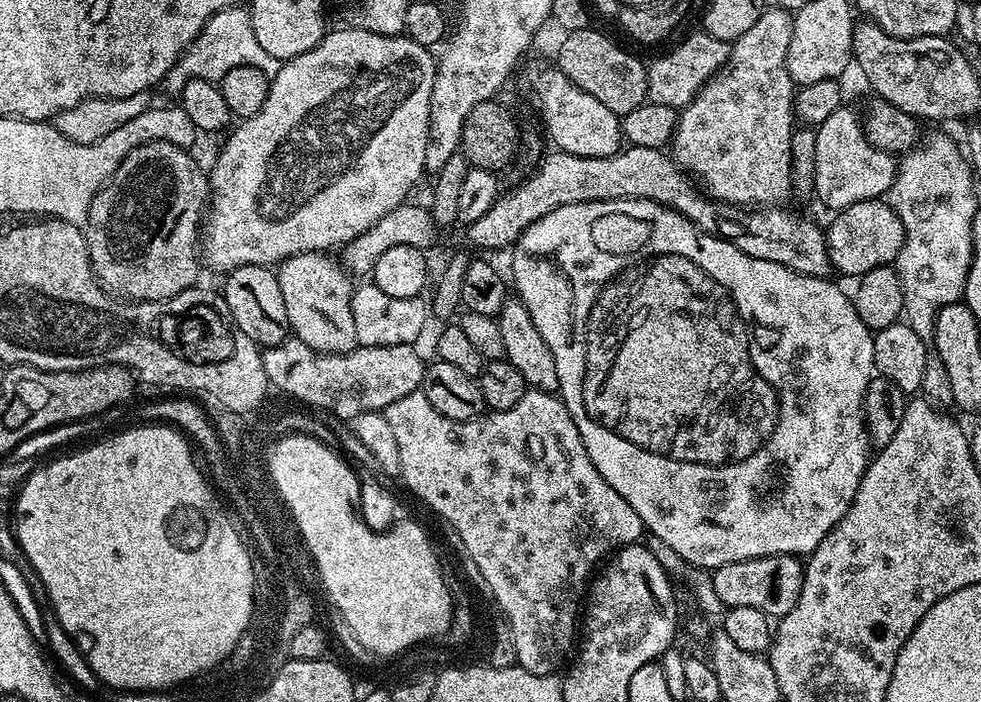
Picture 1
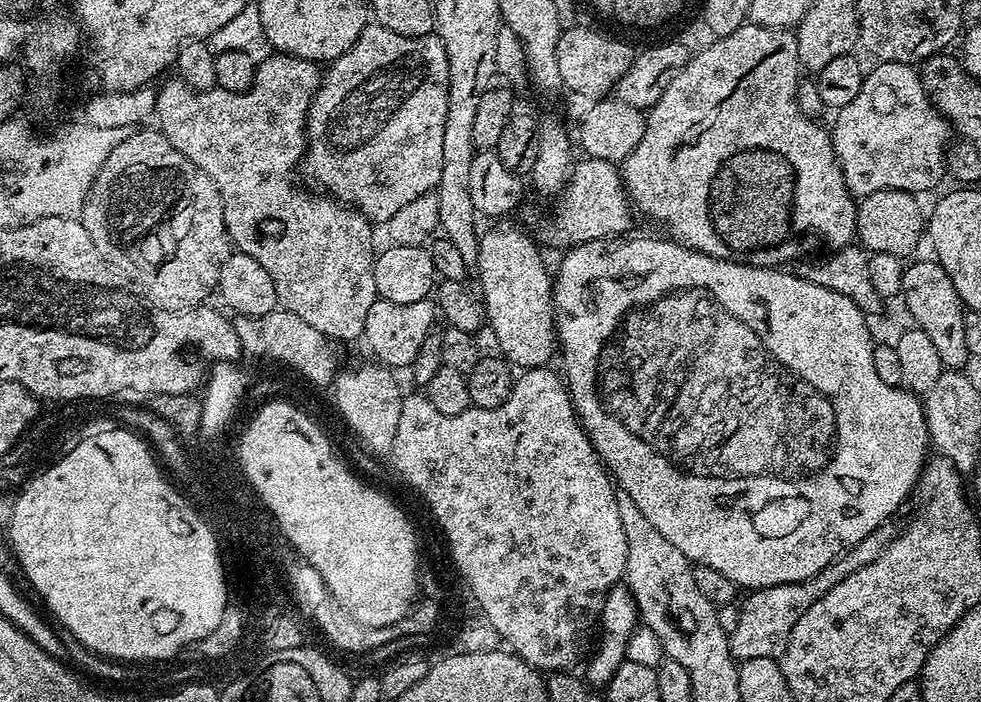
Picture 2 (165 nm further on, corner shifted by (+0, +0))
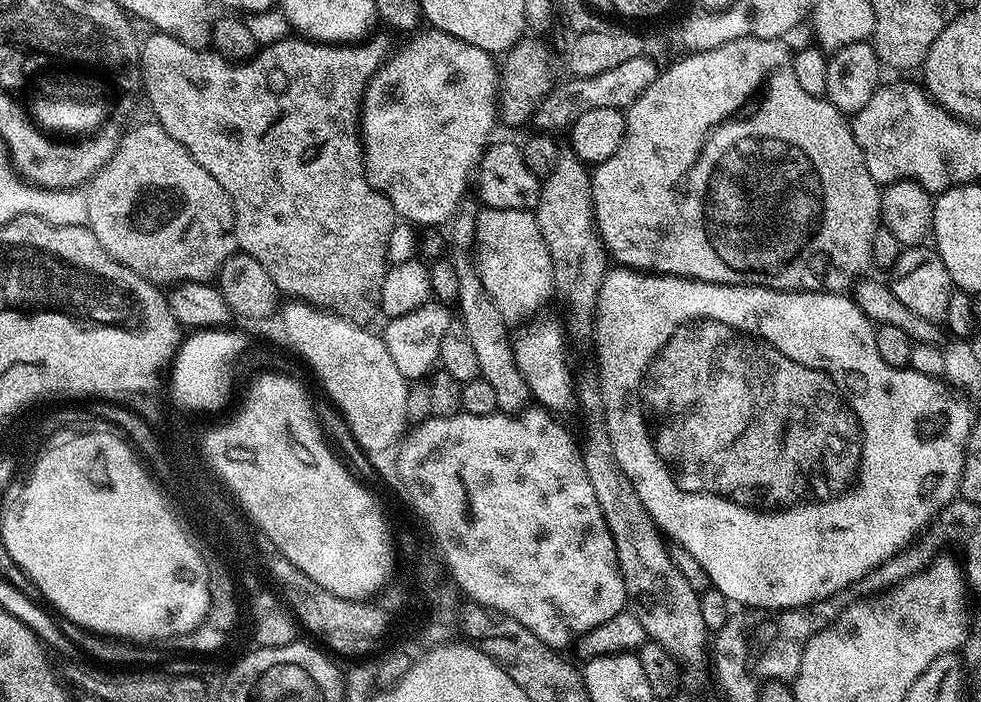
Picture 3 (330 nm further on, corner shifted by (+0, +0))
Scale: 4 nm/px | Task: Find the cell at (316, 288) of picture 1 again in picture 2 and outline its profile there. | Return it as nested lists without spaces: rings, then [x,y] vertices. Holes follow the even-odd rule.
[[[270,54],[266,59],[259,61],[256,69],[256,80],[250,86],[250,90],[245,92],[231,92],[230,90],[222,90],[217,87],[205,92],[195,92],[189,84],[185,84],[179,78],[167,80],[163,81],[163,83],[165,82],[164,85],[159,85],[156,93],[156,111],[154,116],[157,121],[160,119],[160,124],[158,124],[159,131],[164,133],[164,137],[168,139],[170,146],[174,146],[174,150],[186,154],[186,158],[190,158],[190,162],[194,162],[194,166],[198,166],[198,170],[205,172],[214,182],[214,186],[218,186],[218,194],[222,198],[222,206],[224,207],[224,221],[226,222],[228,239],[232,241],[235,251],[250,254],[250,258],[258,258],[258,263],[266,269],[266,274],[270,274],[270,278],[274,278],[276,298],[279,307],[283,311],[290,314],[298,314],[298,318],[302,318],[308,325],[314,326],[314,330],[322,330],[322,334],[333,342],[341,342],[340,340],[359,341],[364,334],[366,314],[370,314],[370,306],[374,306],[374,302],[378,299],[376,287],[374,286],[374,262],[376,261],[376,256],[374,251],[372,252],[373,221],[367,220],[355,208],[350,208],[347,204],[342,204],[339,200],[327,194],[303,196],[292,185],[292,171],[295,168],[297,171],[298,165],[303,161],[306,151],[308,111],[312,105],[312,98],[322,83],[321,65],[303,60],[300,57]]]

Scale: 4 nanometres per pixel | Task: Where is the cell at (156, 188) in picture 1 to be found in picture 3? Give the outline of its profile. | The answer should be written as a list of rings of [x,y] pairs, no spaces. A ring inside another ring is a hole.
[[[155,122],[129,127],[125,131],[114,158],[110,158],[107,166],[88,181],[86,203],[87,227],[92,229],[94,238],[98,238],[98,242],[102,242],[104,249],[122,262],[122,266],[157,286],[185,280],[211,281],[238,251],[234,231],[236,215],[226,190],[222,190],[213,176],[194,162],[182,142],[174,142],[163,126]],[[132,200],[148,208],[148,220],[128,220],[128,204],[132,204]]]

